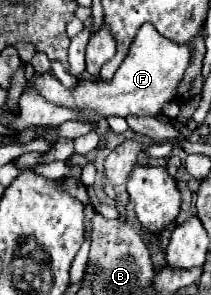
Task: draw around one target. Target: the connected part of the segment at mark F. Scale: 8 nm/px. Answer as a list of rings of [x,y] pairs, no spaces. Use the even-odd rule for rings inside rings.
[[[147,22],[139,28],[127,58],[123,60],[123,64],[119,66],[119,70],[115,72],[115,76],[109,82],[105,82],[101,78],[97,78],[97,80],[85,78],[85,80],[77,80],[71,88],[67,88],[53,72],[43,72],[43,74],[33,72],[31,78],[27,78],[23,92],[27,88],[33,88],[51,104],[65,106],[71,110],[87,108],[87,110],[95,112],[97,116],[105,116],[105,118],[129,116],[129,114],[155,116],[157,112],[161,112],[161,106],[165,102],[175,98],[175,88],[177,88],[179,80],[183,78],[189,58],[191,58],[191,54],[185,44],[175,44],[175,42],[167,40],[165,36],[161,36],[155,30],[155,26],[151,26]]]

